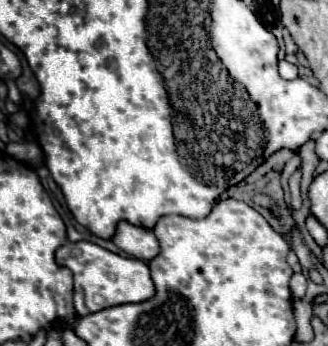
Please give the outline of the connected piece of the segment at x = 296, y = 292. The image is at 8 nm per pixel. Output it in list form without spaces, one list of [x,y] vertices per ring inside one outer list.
[[[294,273],[294,277],[290,279],[290,291],[292,291],[294,299],[302,299],[304,297],[306,283],[308,283],[308,279],[304,277],[304,273]]]

